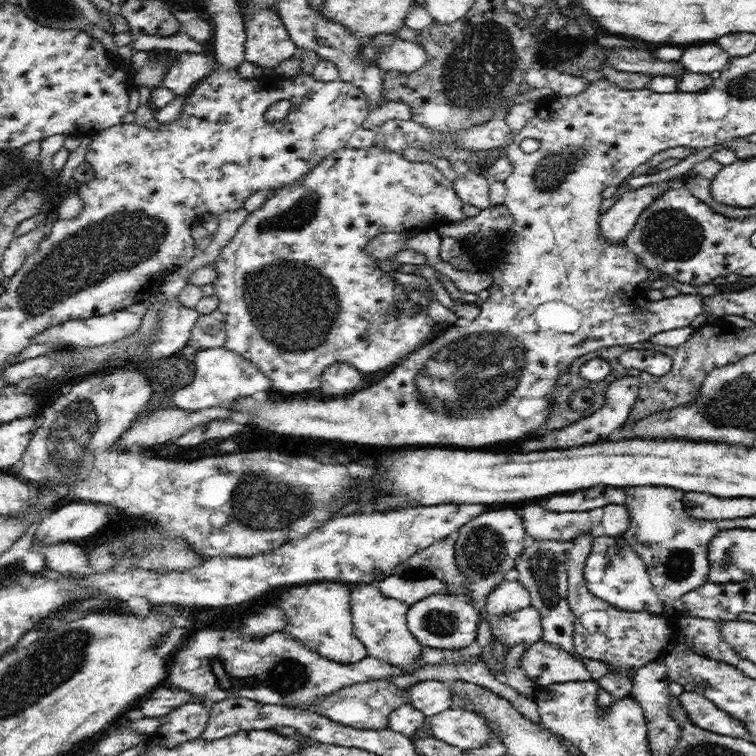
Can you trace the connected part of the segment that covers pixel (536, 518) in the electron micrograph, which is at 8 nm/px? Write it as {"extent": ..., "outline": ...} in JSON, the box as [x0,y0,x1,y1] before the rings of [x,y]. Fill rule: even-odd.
{"extent":[520,504,590,542],"outline":[[[532,504],[520,512],[523,525],[532,541],[569,542],[576,534],[590,530],[588,511],[554,512]]]}

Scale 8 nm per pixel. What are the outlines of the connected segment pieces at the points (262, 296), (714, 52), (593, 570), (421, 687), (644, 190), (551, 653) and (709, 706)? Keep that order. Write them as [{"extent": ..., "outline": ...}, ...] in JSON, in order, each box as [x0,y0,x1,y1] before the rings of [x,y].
[{"extent":[208,144,470,392],"outline":[[[375,144],[371,147],[354,148],[346,146],[322,158],[316,166],[304,172],[298,180],[284,184],[282,188],[269,192],[264,204],[260,208],[248,212],[244,222],[240,224],[234,236],[220,249],[220,254],[212,260],[208,267],[214,271],[214,280],[210,282],[214,287],[214,296],[218,298],[216,310],[224,315],[225,344],[224,350],[235,352],[244,360],[256,366],[264,377],[271,381],[271,389],[284,392],[306,392],[306,390],[321,389],[321,377],[324,369],[335,363],[348,362],[361,373],[388,371],[398,364],[411,352],[418,349],[433,338],[433,333],[440,330],[436,320],[428,315],[426,308],[409,306],[407,289],[400,284],[396,276],[389,276],[378,266],[378,259],[367,251],[367,244],[380,235],[391,232],[408,232],[421,230],[440,230],[448,224],[464,222],[470,217],[462,212],[463,200],[458,196],[455,185],[448,181],[438,168],[430,162],[411,162],[402,153],[384,150]]]},{"extent":[682,44,728,74],"outline":[[[720,44],[688,48],[683,54],[682,64],[685,70],[690,70],[690,72],[710,74],[714,70],[722,70],[728,62],[728,54],[720,48]]]},{"extent":[583,536,666,615],"outline":[[[623,536],[596,537],[583,571],[588,590],[597,596],[598,600],[621,611],[648,612],[653,615],[666,612],[664,602],[655,591],[645,560],[624,540]]]},{"extent":[411,680,455,718],"outline":[[[426,680],[415,684],[411,692],[413,706],[424,716],[432,718],[455,706],[455,698],[442,681]]]},{"extent":[600,175,686,242],"outline":[[[680,175],[666,181],[644,184],[636,189],[628,188],[622,194],[617,194],[614,204],[600,219],[603,237],[608,242],[624,241],[645,208],[664,193],[682,186],[685,181],[686,176]]]},{"extent":[521,639,592,687],"outline":[[[544,639],[529,645],[521,657],[524,670],[540,687],[592,680],[581,658]]]},{"extent":[679,691,751,738],"outline":[[[684,691],[679,699],[683,707],[690,713],[696,726],[724,736],[751,738],[751,732],[743,720],[729,712],[720,710],[712,700],[703,694]]]}]

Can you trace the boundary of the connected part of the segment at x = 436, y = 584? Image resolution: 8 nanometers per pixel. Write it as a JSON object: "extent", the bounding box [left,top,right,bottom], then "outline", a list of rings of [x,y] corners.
{"extent":[378,575,457,608],"outline":[[[396,575],[379,581],[378,591],[386,598],[406,604],[408,608],[437,594],[457,596],[456,592],[451,592],[450,587],[443,580],[437,578],[406,579]]]}

